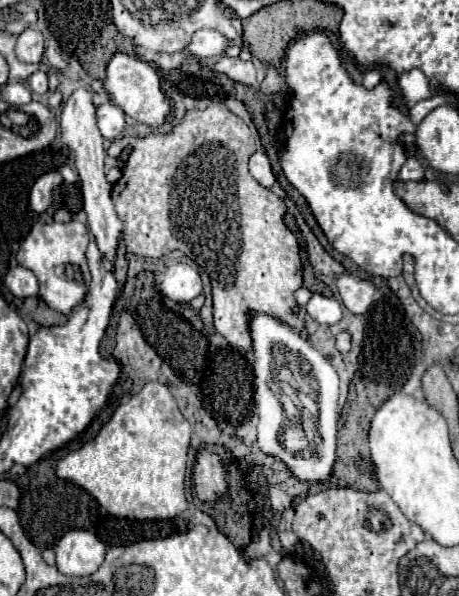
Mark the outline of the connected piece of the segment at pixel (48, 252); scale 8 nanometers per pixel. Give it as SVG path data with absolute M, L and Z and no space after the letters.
M69 221L69 223L35 223L31 233L23 239L17 261L19 265L31 269L35 277L39 279L39 297L55 311L69 315L77 305L83 303L89 283L91 283L91 273L87 269L87 257L85 249L89 243L89 231L85 223L81 221Z

